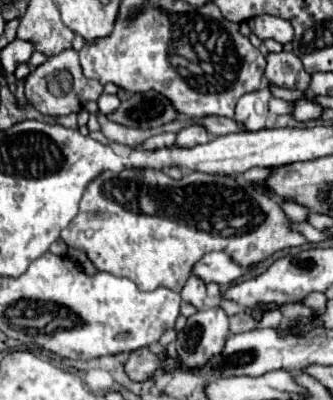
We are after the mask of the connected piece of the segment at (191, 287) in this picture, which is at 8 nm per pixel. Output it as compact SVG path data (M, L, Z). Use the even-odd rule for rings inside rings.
M189 277L185 287L181 289L181 299L191 303L193 307L201 309L203 307L203 301L205 301L205 283L199 279L199 277Z

